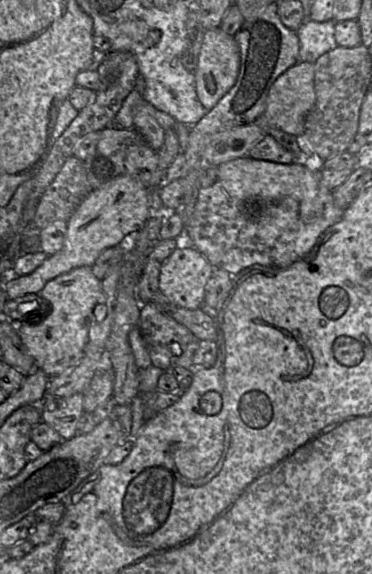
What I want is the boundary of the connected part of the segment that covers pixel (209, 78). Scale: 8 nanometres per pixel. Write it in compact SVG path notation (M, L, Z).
M220 27L207 30L194 74L198 99L208 111L235 85L239 70L240 49L234 36L225 33Z

